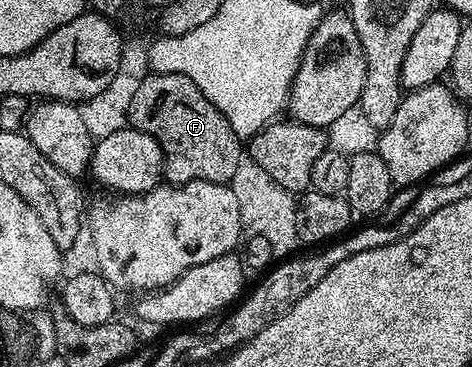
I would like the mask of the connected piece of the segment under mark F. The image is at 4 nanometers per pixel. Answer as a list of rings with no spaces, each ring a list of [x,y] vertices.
[[[182,73],[148,74],[141,80],[130,102],[127,123],[150,134],[162,146],[164,155],[163,179],[169,185],[189,184],[205,180],[215,184],[228,184],[234,170],[242,163],[241,137],[234,134],[230,122]]]

